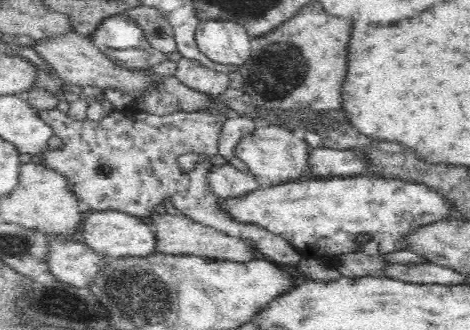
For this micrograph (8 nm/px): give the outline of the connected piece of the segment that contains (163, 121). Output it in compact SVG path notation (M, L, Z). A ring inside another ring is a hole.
M56 108L49 110L37 110L39 119L53 129L63 141L63 148L51 150L48 146L43 148L41 166L46 170L57 173L66 182L66 192L70 193L75 200L83 202L87 208L97 210L97 212L121 212L129 216L144 220L149 218L159 204L163 204L163 199L170 197L175 208L181 215L192 219L194 222L211 226L217 231L224 232L229 236L245 241L253 247L256 254L263 254L265 258L281 264L297 264L303 256L282 236L274 235L269 231L264 231L257 227L242 227L235 224L233 220L226 219L225 216L215 212L214 205L218 199L205 188L205 172L213 165L212 157L218 154L218 140L225 122L229 118L226 112L176 112L170 115L156 115L142 113L123 114L121 111L113 110L109 115L100 121L89 119L77 122L69 115ZM183 154L197 154L199 160L193 170L183 173L179 168L179 156Z

